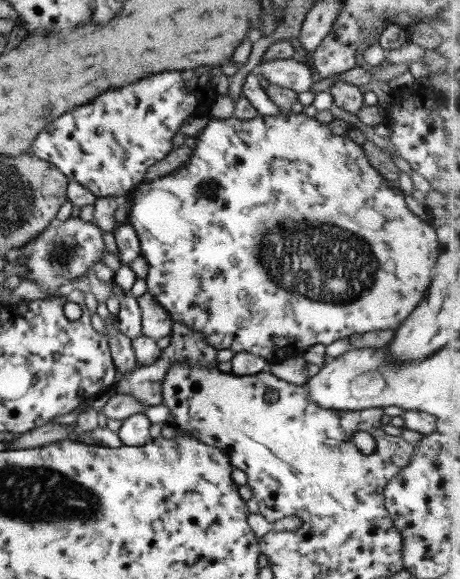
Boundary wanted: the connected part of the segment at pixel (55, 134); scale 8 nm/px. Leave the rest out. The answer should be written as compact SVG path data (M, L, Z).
M199 67L183 71L152 74L131 85L108 89L93 101L55 118L35 138L30 151L37 158L54 164L69 179L75 179L95 197L113 196L122 199L142 182L147 169L165 158L173 146L173 138L190 116L196 115L199 106L214 104L217 94L211 83L213 68Z

